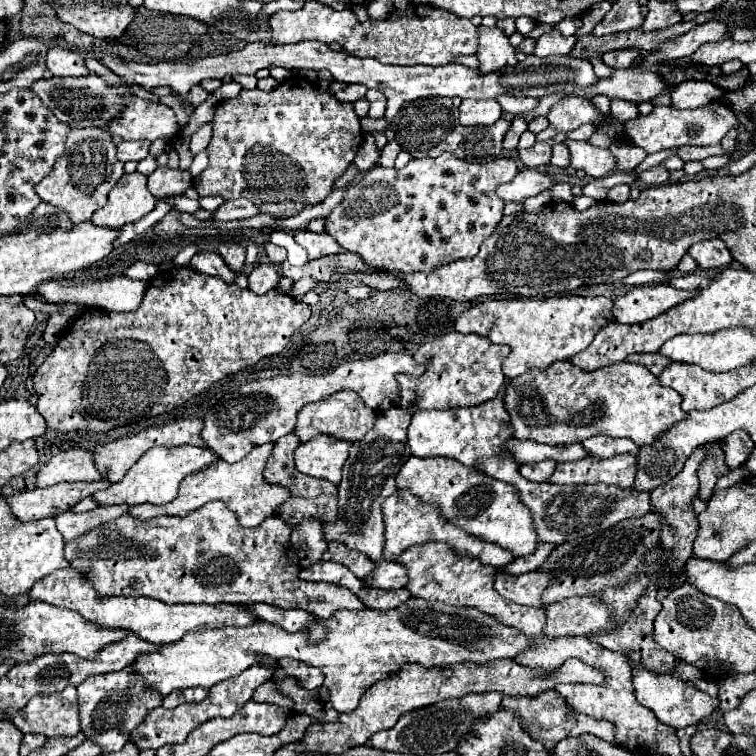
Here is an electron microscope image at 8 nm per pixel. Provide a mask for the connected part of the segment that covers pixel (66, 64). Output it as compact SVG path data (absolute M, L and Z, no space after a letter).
M52 46L46 54L48 70L54 76L86 76L88 70L84 66L84 58L64 46Z

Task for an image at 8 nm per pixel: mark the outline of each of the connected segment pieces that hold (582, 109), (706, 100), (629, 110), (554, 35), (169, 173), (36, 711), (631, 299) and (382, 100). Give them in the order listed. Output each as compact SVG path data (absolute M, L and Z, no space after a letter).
M570 96L570 98L558 100L550 108L548 120L556 128L556 132L570 132L582 124L602 126L602 124L616 122L612 114L602 114L590 98L582 98L582 96Z
M688 80L678 84L670 96L674 108L698 108L698 106L712 104L714 100L720 100L724 96L724 90L710 82Z
M612 98L612 106L610 106L610 110L612 110L612 114L614 114L614 116L618 116L620 120L628 120L628 118L638 116L636 102L628 102L628 100Z
M552 30L538 38L534 54L540 58L550 54L570 54L574 44L576 44L576 36L562 36L558 30Z
M162 166L148 176L148 190L156 198L172 198L182 194L188 186L192 186L192 174L188 170Z
M64 688L54 694L34 696L22 712L12 718L12 724L22 732L44 736L76 736L80 732L76 688Z
M670 284L640 286L614 300L614 318L620 324L640 324L690 300L698 290L678 290Z
M368 90L366 98L370 102L368 116L370 118L382 118L384 116L384 110L386 110L386 96L380 90Z

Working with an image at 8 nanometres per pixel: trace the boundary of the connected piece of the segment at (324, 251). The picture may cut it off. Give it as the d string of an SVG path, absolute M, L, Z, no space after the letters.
M298 230L298 232L294 232L294 240L302 248L306 248L310 258L322 258L322 256L330 256L330 254L340 254L342 252L340 244L326 232L316 234L316 232L310 232L310 230Z

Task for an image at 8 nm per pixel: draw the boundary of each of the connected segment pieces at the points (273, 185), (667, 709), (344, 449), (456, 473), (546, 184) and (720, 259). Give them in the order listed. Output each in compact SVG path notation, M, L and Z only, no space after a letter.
M300 76L284 80L272 92L262 92L258 88L240 90L236 98L218 102L212 126L214 132L208 144L210 162L206 170L194 176L196 192L200 196L222 196L226 200L244 196L270 216L294 216L306 206L320 204L332 192L334 180L352 164L358 144L364 140L354 104L336 100L334 94L320 90L320 86Z
M642 666L632 668L632 686L634 686L636 700L642 706L650 708L662 724L668 724L672 728L686 728L690 724L698 724L702 718L712 714L720 704L718 696L708 696L708 694L700 692L696 686L692 686L684 680L678 680L672 674L656 674Z
M318 434L312 440L298 446L294 460L296 468L308 476L328 480L332 484L340 484L342 478L342 466L348 456L350 442Z
M410 456L396 476L402 490L414 492L424 502L434 502L442 508L446 520L464 528L472 536L502 544L514 556L528 556L538 546L536 528L530 510L522 504L514 486L498 482L482 472L470 470L452 458L416 458Z
M522 170L512 182L498 186L498 196L502 196L506 202L524 202L530 196L550 190L552 184L554 180L548 174L540 174L538 170Z
M716 238L716 240L704 240L704 242L698 242L694 244L688 254L698 262L700 268L704 270L710 270L710 268L722 268L722 266L728 266L732 262L732 256L726 248L726 244Z

